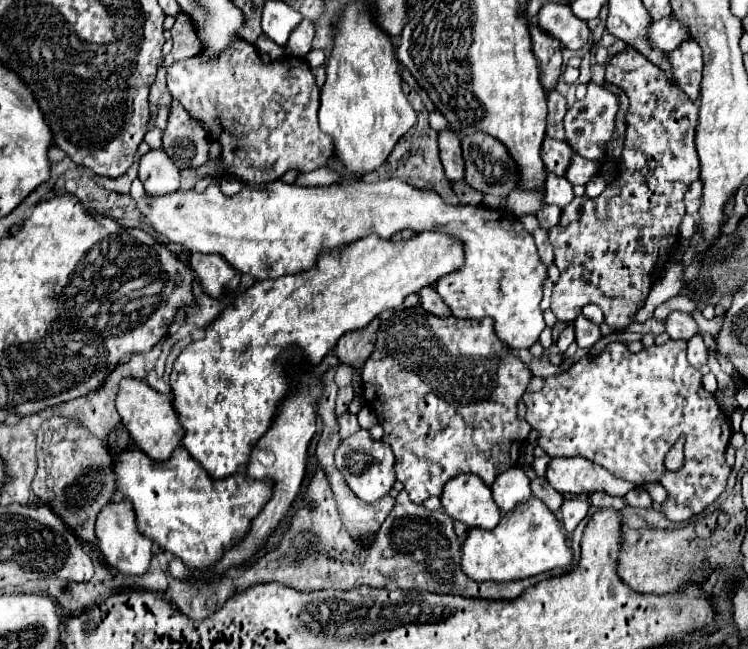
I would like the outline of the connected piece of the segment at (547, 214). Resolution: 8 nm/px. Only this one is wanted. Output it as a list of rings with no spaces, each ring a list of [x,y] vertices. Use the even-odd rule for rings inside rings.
[[[541,205],[541,209],[535,213],[535,217],[537,217],[537,221],[539,221],[539,225],[543,227],[543,229],[551,229],[557,221],[559,221],[559,217],[561,217],[561,209],[559,207],[555,207],[555,205]]]

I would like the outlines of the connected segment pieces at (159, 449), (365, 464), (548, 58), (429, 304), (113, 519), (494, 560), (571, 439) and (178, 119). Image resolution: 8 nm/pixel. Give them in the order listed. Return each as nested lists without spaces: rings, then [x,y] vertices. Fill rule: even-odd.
[[[133,377],[121,381],[119,395],[117,395],[117,411],[121,415],[125,429],[131,435],[133,445],[139,447],[143,453],[151,455],[151,459],[169,459],[171,451],[181,445],[183,427],[177,419],[177,411],[171,405],[171,397],[157,393],[145,381]]]
[[[361,429],[359,433],[345,439],[337,449],[337,469],[341,471],[343,479],[351,487],[351,491],[367,503],[373,503],[391,491],[391,487],[395,483],[393,465],[395,465],[395,455],[393,455],[391,447],[383,441],[373,441],[369,437],[369,431],[365,431],[365,429]]]
[[[531,25],[531,37],[533,37],[533,53],[539,59],[539,81],[545,93],[549,93],[557,87],[559,77],[563,73],[561,43],[555,37],[543,33],[537,25]]]
[[[425,287],[419,291],[419,297],[421,297],[421,307],[437,317],[449,317],[451,316],[451,309],[441,301],[439,293],[433,289],[433,287]]]
[[[123,499],[119,503],[113,503],[113,501],[107,503],[107,507],[103,507],[103,511],[97,517],[95,531],[97,531],[99,549],[111,567],[115,567],[123,573],[133,573],[133,575],[143,575],[149,569],[153,541],[137,531],[135,511],[133,511],[133,505],[129,499]]]
[[[531,497],[527,503],[505,513],[493,529],[469,529],[463,543],[463,573],[473,581],[515,581],[539,575],[555,567],[567,567],[573,561],[567,535],[563,533],[561,521],[547,505]]]
[[[669,339],[669,341],[663,343],[663,345],[651,345],[651,347],[645,347],[645,349],[639,351],[639,353],[631,353],[623,343],[615,341],[615,343],[609,343],[609,345],[605,347],[605,351],[603,351],[599,357],[581,357],[581,359],[577,359],[567,371],[563,371],[563,373],[559,373],[559,375],[553,375],[553,377],[547,377],[541,391],[537,391],[537,393],[525,393],[525,395],[523,395],[523,401],[525,401],[525,405],[527,405],[527,415],[525,415],[525,419],[527,419],[527,423],[529,423],[533,429],[539,431],[539,445],[547,451],[549,457],[557,457],[557,455],[581,455],[581,457],[591,459],[593,463],[605,467],[611,475],[621,477],[621,479],[627,479],[627,481],[633,481],[633,483],[661,481],[661,485],[667,489],[667,499],[665,499],[665,503],[663,503],[663,513],[665,513],[665,517],[667,517],[669,521],[687,521],[687,519],[691,519],[693,515],[699,515],[709,503],[713,503],[713,501],[723,493],[725,483],[727,483],[727,477],[729,477],[729,473],[731,473],[731,467],[729,467],[727,461],[725,461],[725,449],[727,449],[729,439],[731,439],[731,421],[729,421],[729,417],[723,413],[723,409],[719,407],[715,395],[711,395],[711,393],[707,393],[707,391],[703,389],[703,383],[701,383],[701,377],[703,377],[703,375],[701,375],[699,369],[695,369],[695,367],[691,367],[691,365],[687,363],[687,353],[685,353],[685,349],[687,349],[687,341],[673,341],[673,339]],[[681,437],[685,437],[685,465],[683,465],[679,471],[675,471],[675,473],[665,471],[665,469],[663,469],[663,459],[665,459],[667,451],[675,445],[675,441],[681,439]]]
[[[175,99],[171,101],[167,129],[163,131],[163,151],[179,169],[201,167],[207,163],[209,135]]]

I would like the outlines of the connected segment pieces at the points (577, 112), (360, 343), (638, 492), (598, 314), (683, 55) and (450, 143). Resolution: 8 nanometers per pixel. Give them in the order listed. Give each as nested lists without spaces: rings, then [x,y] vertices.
[[[587,83],[587,95],[583,101],[575,101],[573,107],[565,115],[565,133],[567,143],[573,147],[575,153],[583,155],[585,159],[599,161],[603,157],[605,145],[611,139],[615,129],[615,113],[617,113],[617,97],[611,95],[607,89],[595,83]]]
[[[373,319],[365,329],[343,335],[335,345],[335,351],[333,351],[335,357],[341,363],[351,365],[353,369],[363,369],[363,363],[367,361],[367,357],[375,347],[377,327],[379,327],[379,319]]]
[[[637,487],[637,489],[633,489],[633,491],[629,491],[629,493],[625,495],[625,503],[627,503],[629,507],[643,507],[643,509],[649,509],[649,507],[653,505],[653,499],[649,497],[649,493],[647,493],[645,489]]]
[[[585,305],[581,313],[583,313],[589,321],[593,321],[593,323],[597,323],[597,325],[603,323],[603,311],[601,311],[597,305]]]
[[[687,41],[687,45],[681,45],[673,53],[667,53],[673,77],[677,85],[693,99],[697,101],[700,94],[700,85],[703,73],[703,51],[695,41]]]
[[[451,129],[439,131],[439,151],[441,151],[441,163],[445,169],[445,175],[449,181],[463,179],[465,175],[465,163],[461,157],[461,145],[459,137]]]

